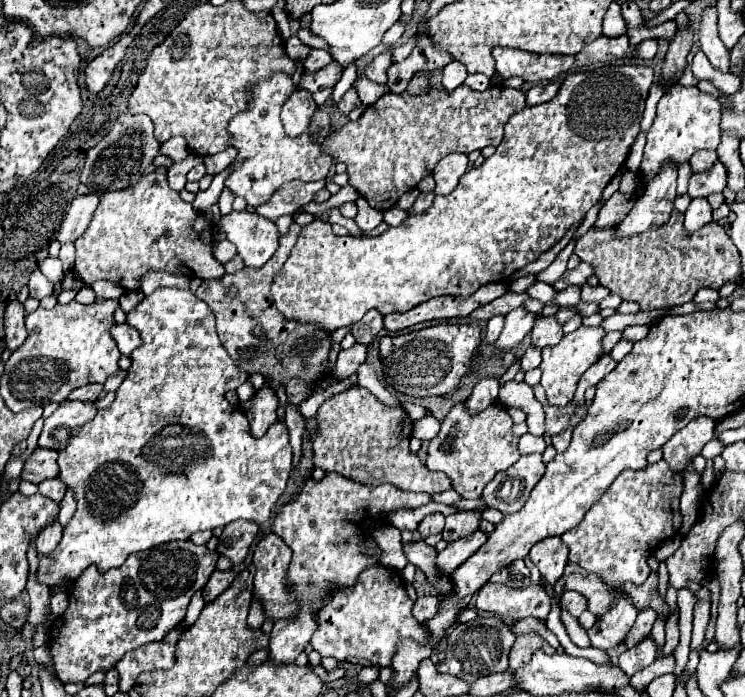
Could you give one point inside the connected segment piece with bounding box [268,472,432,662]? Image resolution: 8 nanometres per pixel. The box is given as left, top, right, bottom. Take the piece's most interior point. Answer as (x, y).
(325, 526)

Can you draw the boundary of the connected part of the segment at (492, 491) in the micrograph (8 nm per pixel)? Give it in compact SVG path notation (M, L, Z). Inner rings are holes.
M542 454L520 456L516 464L504 472L498 472L486 484L482 498L486 500L488 508L496 508L502 514L514 514L526 504L532 488L538 484L542 474Z

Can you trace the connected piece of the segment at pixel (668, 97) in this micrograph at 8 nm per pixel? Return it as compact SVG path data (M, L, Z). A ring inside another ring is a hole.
M674 84L668 88L668 92L658 102L658 114L654 118L652 128L646 134L646 146L644 146L644 158L640 164L640 178L646 184L646 180L654 180L658 176L658 168L662 164L684 164L690 160L690 156L698 150L716 150L720 140L720 102L712 98L710 94L698 90L696 86L682 86Z

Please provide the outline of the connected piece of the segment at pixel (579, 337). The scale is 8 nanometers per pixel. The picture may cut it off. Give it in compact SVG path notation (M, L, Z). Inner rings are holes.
M580 326L572 334L566 334L560 340L560 344L556 344L554 348L542 348L542 364L540 364L542 380L540 380L540 384L546 390L546 396L548 396L550 404L554 404L554 406L570 404L570 400L572 400L572 396L576 392L576 384L578 384L580 376L604 354L602 346L600 346L600 334L598 332L600 330L596 330L596 328Z

